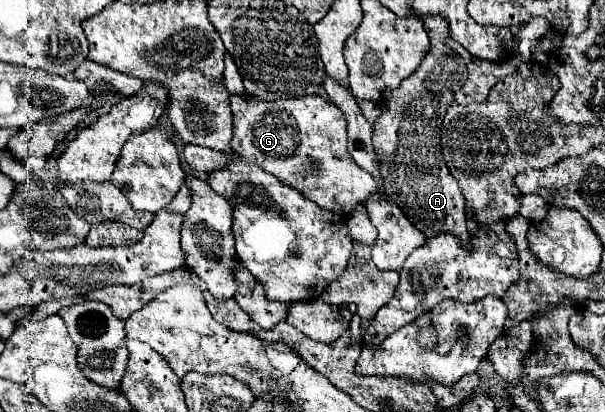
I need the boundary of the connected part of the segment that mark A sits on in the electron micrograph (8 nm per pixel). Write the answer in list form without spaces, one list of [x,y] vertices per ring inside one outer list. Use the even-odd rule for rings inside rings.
[[[427,16],[425,30],[431,38],[431,50],[419,70],[393,90],[381,116],[373,122],[373,142],[381,154],[385,194],[401,206],[405,216],[427,238],[453,234],[463,246],[463,240],[471,238],[465,226],[465,200],[441,156],[441,122],[445,110],[453,104],[455,90],[467,80],[467,68],[465,62],[445,46],[449,26],[443,18]]]

